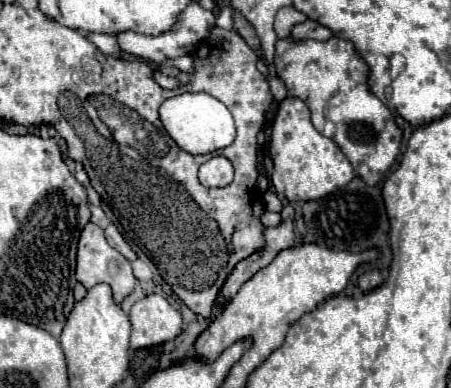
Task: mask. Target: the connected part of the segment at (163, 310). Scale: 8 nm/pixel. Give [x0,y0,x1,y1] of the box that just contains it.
[131,295,183,349]

